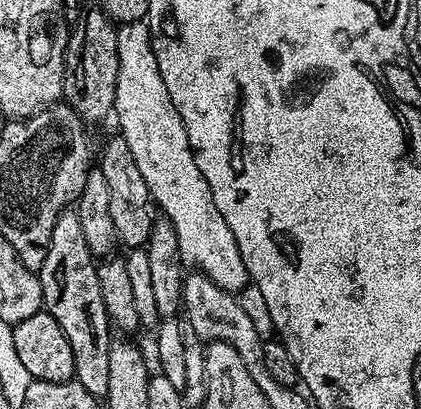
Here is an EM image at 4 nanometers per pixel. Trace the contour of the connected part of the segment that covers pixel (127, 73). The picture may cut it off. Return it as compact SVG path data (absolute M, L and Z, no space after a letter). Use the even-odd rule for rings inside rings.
M147 20L119 26L116 38L120 62L114 117L120 120L119 136L126 139L155 208L160 208L159 212L172 222L174 235L178 235L181 262L205 273L227 293L239 294L250 284L242 251L238 251L234 231L226 227L226 219L214 207L214 195L206 179L202 179L202 171L198 171L186 127L170 99L170 91L166 91L166 83L162 83Z

